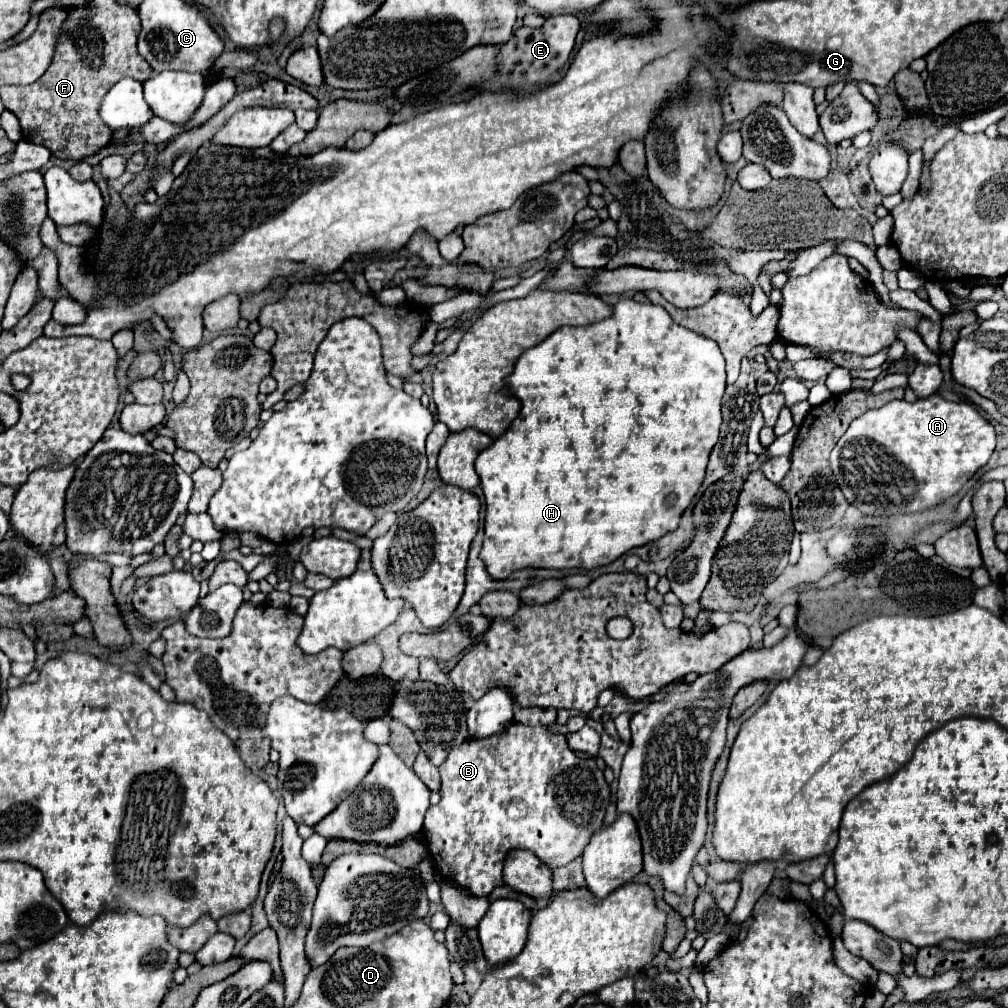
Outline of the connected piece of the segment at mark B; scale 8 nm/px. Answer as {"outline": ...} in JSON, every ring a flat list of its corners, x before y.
{"outline":[[514,722,508,730,490,738,468,738,448,754,438,770,442,778,440,802,426,812,424,836,438,872,474,896,488,896,496,886,504,884,502,868,510,850,532,850,552,870,582,856,592,834,602,828,610,804,610,786,596,762,592,758,578,758,568,748,566,736,552,732,548,726]]}

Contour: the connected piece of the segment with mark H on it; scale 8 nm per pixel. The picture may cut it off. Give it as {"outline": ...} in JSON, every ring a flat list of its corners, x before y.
{"outline":[[630,298,620,300,614,306,614,314,602,322,590,326,564,326,550,334,546,340,530,348,516,362,514,374,506,380,512,394,522,402,522,410,512,426,496,438,486,450,476,458,476,472,480,476,480,486,486,496,486,536,480,552,488,574,494,580,506,580,514,570,520,568,598,568,614,562,628,550,654,542,668,532,676,530,684,510,690,506,694,494,698,492,704,472,708,466,708,456,718,442,722,424,722,396,726,390,724,356,718,344,706,336,700,336,680,324,676,324,662,306,638,304]]}

